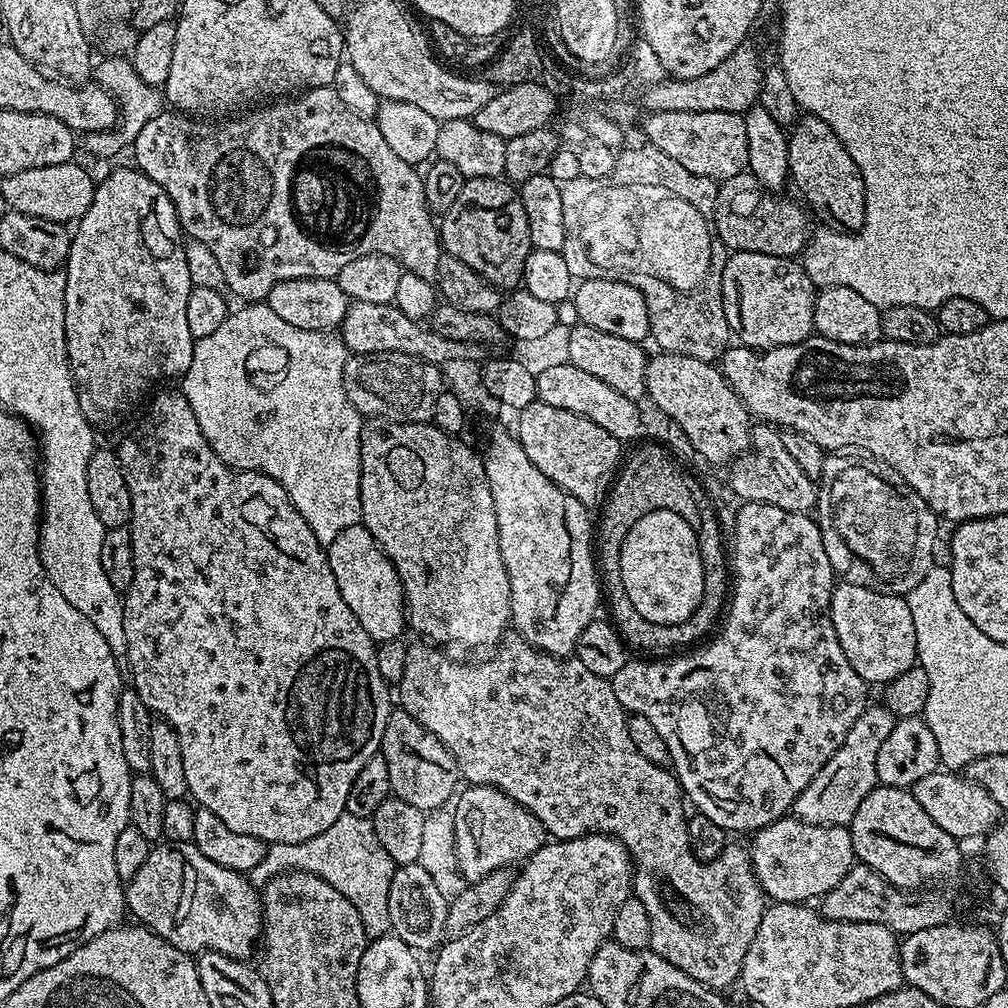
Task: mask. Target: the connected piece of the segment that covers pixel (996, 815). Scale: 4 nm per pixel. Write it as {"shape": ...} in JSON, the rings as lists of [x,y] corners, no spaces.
{"shape":[[[938,770],[934,774],[926,774],[918,783],[913,784],[910,791],[914,798],[918,798],[918,806],[946,830],[958,842],[983,838],[1000,823],[1002,810],[982,786],[978,786],[974,781],[969,780],[967,775],[957,774],[952,770]]]}

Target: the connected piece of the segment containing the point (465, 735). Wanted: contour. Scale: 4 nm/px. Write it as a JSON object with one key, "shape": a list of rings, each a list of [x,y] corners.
{"shape":[[[508,638],[503,641],[491,653],[493,654],[489,660],[484,660],[481,664],[459,664],[456,660],[451,660],[447,656],[449,653],[445,651],[443,647],[433,646],[428,642],[416,642],[420,644],[412,644],[409,647],[408,653],[406,654],[406,671],[402,674],[402,682],[398,685],[398,692],[400,692],[400,700],[398,696],[399,707],[403,708],[405,712],[410,713],[414,719],[419,722],[422,726],[426,726],[426,730],[430,730],[430,734],[434,734],[440,741],[442,741],[445,746],[450,750],[450,754],[456,760],[456,767],[458,769],[459,775],[464,776],[468,779],[467,783],[469,785],[473,784],[485,784],[486,786],[494,786],[498,790],[505,792],[510,798],[514,798],[514,802],[521,804],[527,812],[534,814],[534,818],[538,818],[538,822],[548,831],[549,837],[555,838],[557,840],[573,840],[579,836],[590,836],[593,834],[599,834],[601,836],[612,836],[618,842],[622,842],[622,846],[627,850],[629,858],[632,859],[632,891],[631,895],[636,896],[641,902],[642,906],[646,906],[646,914],[650,914],[650,948],[651,951],[656,952],[662,958],[666,958],[666,962],[670,962],[674,966],[678,966],[678,970],[682,970],[682,974],[690,974],[690,978],[694,978],[698,982],[702,982],[706,987],[713,990],[725,990],[733,983],[734,985],[739,981],[740,971],[742,970],[742,962],[746,958],[746,950],[750,950],[750,942],[754,942],[754,934],[758,934],[758,926],[762,922],[764,917],[764,909],[766,907],[766,897],[762,886],[758,882],[756,877],[756,871],[752,865],[752,854],[747,847],[744,848],[740,844],[734,844],[734,842],[728,842],[725,848],[722,850],[720,856],[714,858],[708,863],[704,863],[699,860],[691,852],[690,838],[687,836],[687,824],[688,816],[684,808],[686,809],[686,797],[683,788],[680,787],[679,780],[676,779],[675,775],[667,767],[655,764],[654,762],[648,761],[646,757],[642,754],[638,754],[638,749],[635,748],[634,742],[630,742],[630,734],[628,733],[628,721],[626,719],[626,713],[623,708],[620,707],[618,698],[614,698],[614,690],[612,689],[611,679],[599,676],[598,674],[593,674],[591,670],[586,670],[586,666],[582,666],[582,662],[578,662],[575,658],[561,658],[559,656],[551,656],[549,652],[540,652],[537,648],[533,648],[532,645],[528,644],[524,640],[519,638]]]}

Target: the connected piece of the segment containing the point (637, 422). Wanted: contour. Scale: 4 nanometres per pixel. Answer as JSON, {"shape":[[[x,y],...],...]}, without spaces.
{"shape":[[[561,360],[539,369],[536,375],[535,390],[537,401],[548,406],[557,406],[558,409],[570,410],[571,413],[582,414],[595,422],[608,434],[613,434],[616,440],[627,442],[641,435],[643,427],[642,412],[639,403],[618,390],[611,389],[604,382],[599,381],[592,374],[586,373],[569,363]]]}

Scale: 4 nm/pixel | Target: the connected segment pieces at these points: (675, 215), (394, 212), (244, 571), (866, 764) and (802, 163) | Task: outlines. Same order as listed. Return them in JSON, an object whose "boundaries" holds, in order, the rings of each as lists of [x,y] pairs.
{"boundaries":[[[[651,146],[643,147],[625,147],[617,155],[614,171],[606,178],[586,178],[580,175],[578,178],[570,178],[570,182],[560,185],[562,190],[562,218],[566,222],[566,242],[563,251],[566,266],[577,281],[625,280],[630,286],[637,288],[646,298],[649,314],[654,317],[650,340],[651,343],[657,344],[655,347],[659,351],[673,352],[674,354],[682,354],[686,358],[698,358],[709,362],[719,361],[729,347],[730,341],[728,339],[733,339],[734,333],[732,327],[726,322],[726,310],[722,302],[722,270],[726,266],[729,253],[718,238],[718,230],[716,229],[716,223],[714,223],[717,181],[698,174],[690,174],[690,170],[686,170],[686,166],[674,162],[674,158],[662,154],[662,150]]],[[[335,87],[309,88],[291,98],[245,111],[235,118],[224,118],[219,122],[201,122],[183,112],[162,110],[157,116],[150,118],[146,126],[142,126],[134,151],[136,151],[135,167],[145,172],[151,180],[158,182],[158,186],[166,190],[166,194],[176,207],[176,217],[180,219],[181,229],[191,239],[203,242],[213,252],[222,269],[224,288],[233,297],[236,295],[240,302],[267,301],[270,290],[274,290],[278,282],[286,282],[294,278],[331,280],[340,273],[342,266],[346,266],[346,262],[354,262],[354,258],[366,254],[386,254],[397,260],[403,271],[418,274],[418,278],[435,281],[442,245],[437,221],[433,213],[428,211],[428,204],[424,201],[424,181],[421,173],[415,172],[412,169],[415,167],[409,161],[398,158],[398,154],[390,150],[386,138],[382,138],[380,127],[372,120],[354,114],[354,110],[350,110],[350,106],[346,106],[346,102],[338,98]]],[[[157,391],[151,397],[153,400],[152,405],[148,408],[148,420],[142,421],[121,442],[120,448],[118,447],[120,465],[126,474],[126,486],[130,486],[130,498],[132,499],[130,527],[134,542],[134,582],[122,596],[124,601],[122,626],[126,630],[126,654],[128,655],[128,668],[130,673],[132,672],[130,684],[146,702],[146,706],[153,714],[166,721],[170,726],[174,726],[174,730],[178,734],[178,742],[182,746],[182,766],[186,770],[188,796],[199,807],[210,810],[210,814],[222,818],[222,823],[230,826],[230,830],[235,830],[237,834],[250,834],[250,838],[263,840],[267,845],[306,842],[307,839],[314,838],[315,835],[322,834],[324,830],[329,829],[339,816],[345,813],[346,798],[350,794],[350,786],[354,783],[354,778],[358,778],[358,770],[362,770],[362,766],[366,766],[366,762],[370,762],[370,758],[379,753],[382,730],[386,730],[386,718],[390,718],[394,707],[393,697],[392,700],[388,697],[390,686],[384,681],[382,674],[378,674],[376,644],[370,638],[370,634],[366,634],[366,630],[362,630],[362,622],[358,622],[358,618],[354,618],[354,610],[350,610],[350,606],[346,606],[345,600],[342,599],[342,590],[338,590],[338,582],[334,582],[334,570],[330,570],[325,545],[320,544],[318,538],[314,538],[314,530],[310,530],[306,518],[302,518],[302,514],[298,514],[298,510],[290,502],[283,486],[274,478],[261,472],[241,472],[229,468],[226,462],[222,462],[222,458],[218,458],[218,454],[214,454],[212,447],[206,442],[206,438],[202,434],[202,426],[198,426],[198,418],[194,418],[194,410],[190,408],[190,402],[186,402],[183,391],[159,392]]],[[[872,702],[865,707],[862,714],[858,714],[858,722],[850,726],[850,734],[834,750],[832,757],[814,774],[810,786],[798,794],[792,804],[795,819],[810,822],[818,826],[827,824],[851,825],[858,806],[862,806],[862,798],[877,788],[876,767],[878,766],[878,750],[882,750],[882,742],[890,738],[890,730],[894,730],[898,717],[883,703]]],[[[801,115],[788,132],[788,174],[800,191],[799,199],[813,217],[828,223],[833,232],[859,232],[866,216],[866,190],[862,174],[838,142],[838,134],[817,116]]]]}

